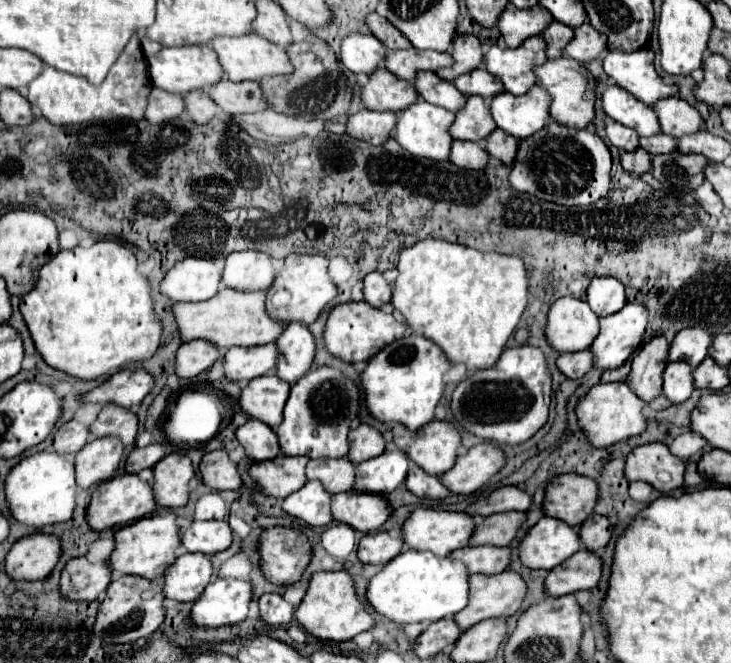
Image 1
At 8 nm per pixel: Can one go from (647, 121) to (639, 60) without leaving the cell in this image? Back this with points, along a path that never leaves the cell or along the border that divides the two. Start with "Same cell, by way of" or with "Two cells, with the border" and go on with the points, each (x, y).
Two cells, with the border (611, 82), (624, 88), (627, 92), (633, 94), (637, 100), (641, 100), (641, 102), (651, 107)

